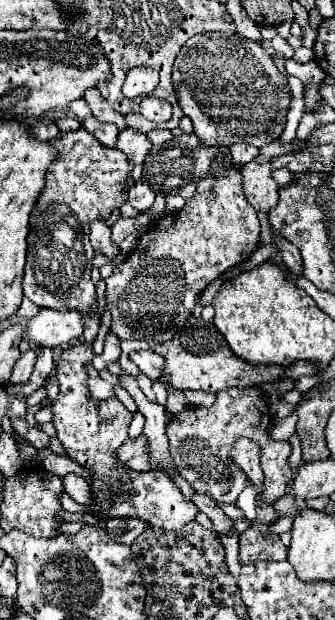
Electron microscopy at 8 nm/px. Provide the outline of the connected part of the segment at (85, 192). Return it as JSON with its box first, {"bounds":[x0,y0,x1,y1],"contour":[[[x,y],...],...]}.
{"bounds":[22,128,130,314],"contour":[[[84,128],[60,132],[58,138],[48,144],[56,148],[56,158],[46,170],[46,186],[30,214],[28,258],[22,282],[24,296],[40,308],[94,314],[98,312],[94,310],[98,296],[94,282],[90,280],[94,258],[88,240],[90,224],[94,220],[110,218],[112,212],[128,200],[124,186],[130,164],[120,150],[102,146]]]}

